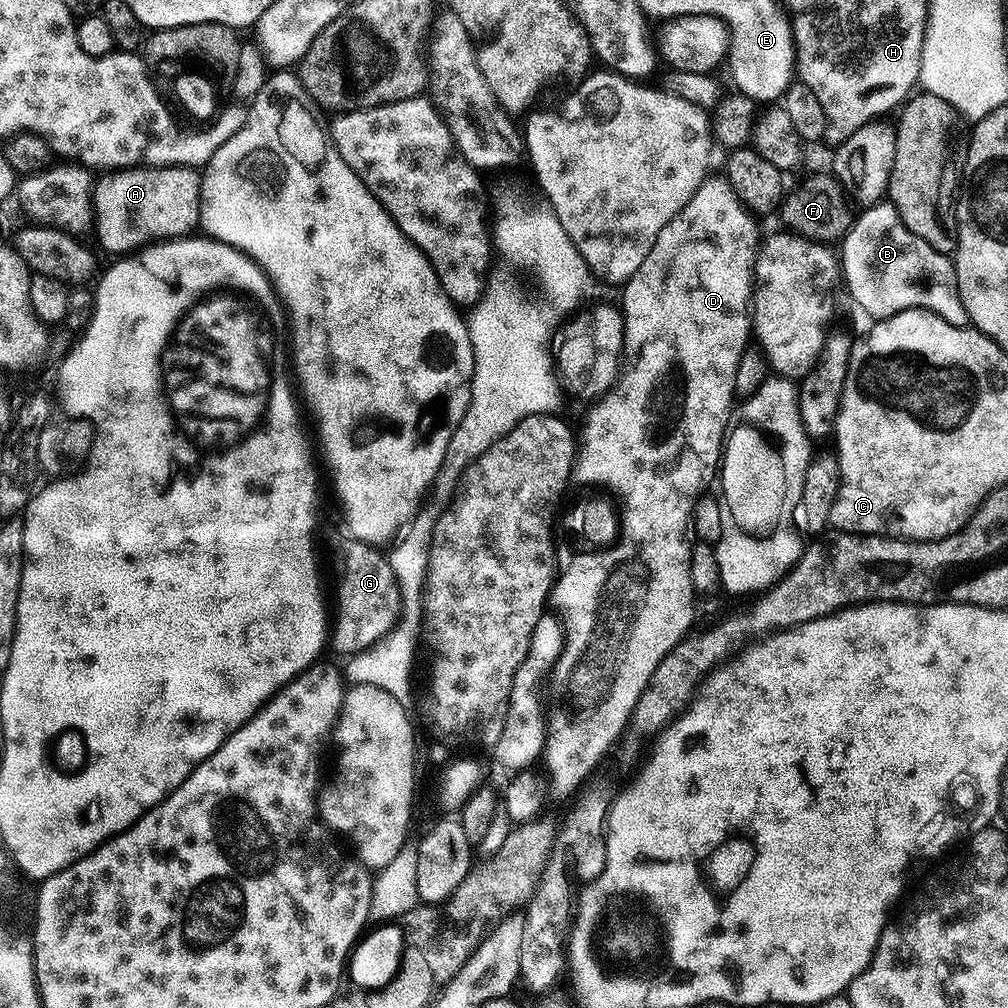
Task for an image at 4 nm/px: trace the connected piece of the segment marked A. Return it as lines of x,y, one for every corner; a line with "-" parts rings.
169,166
108,170
92,185
92,223
96,240
112,254
131,254
162,240
187,237
200,222
200,177
194,168

